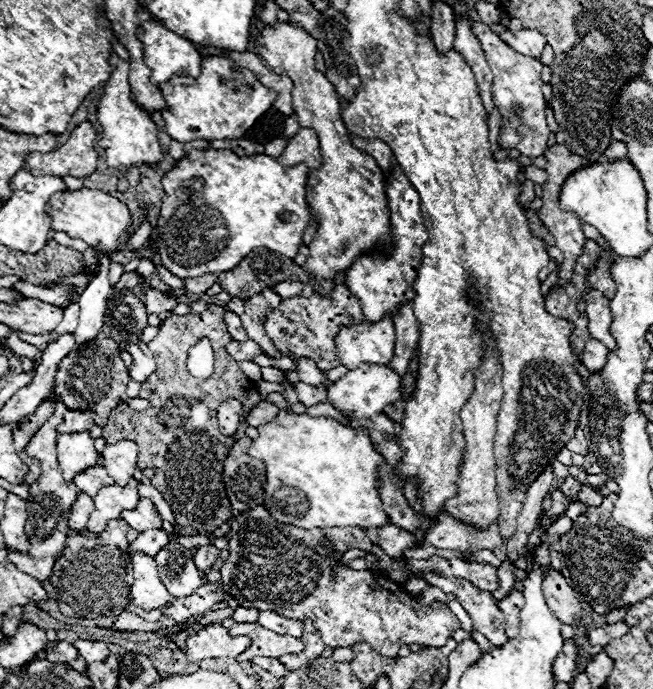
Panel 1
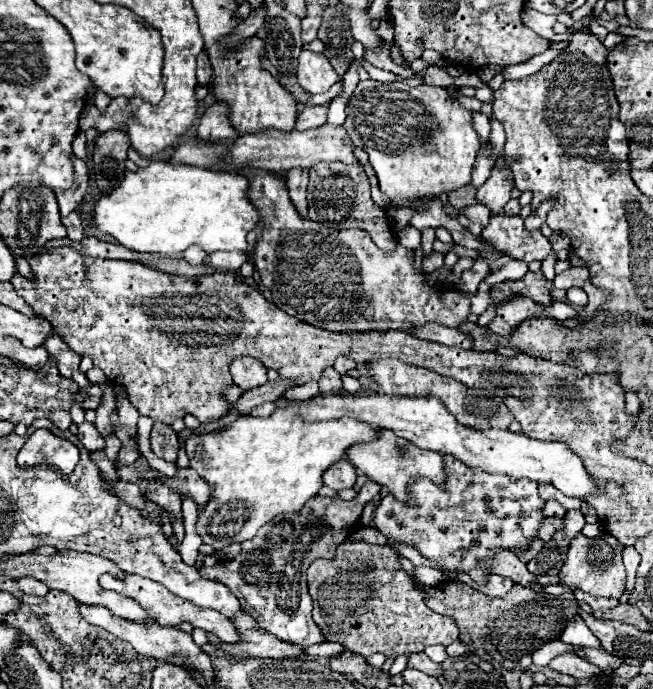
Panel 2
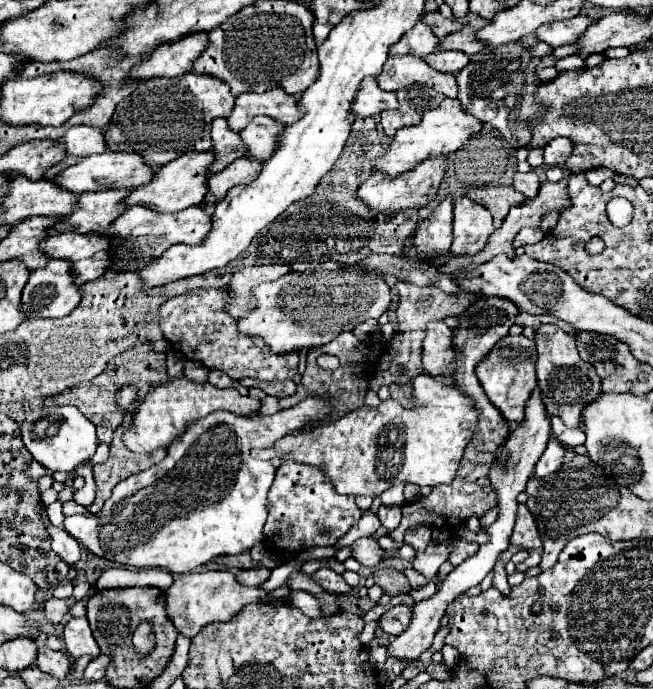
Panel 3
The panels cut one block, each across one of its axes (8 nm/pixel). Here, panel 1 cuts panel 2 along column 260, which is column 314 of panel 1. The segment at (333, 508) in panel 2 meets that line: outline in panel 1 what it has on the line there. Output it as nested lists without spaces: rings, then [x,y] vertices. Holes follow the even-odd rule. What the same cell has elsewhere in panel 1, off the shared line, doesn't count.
[[[256,506],[252,510],[246,510],[244,514],[234,512],[232,524],[224,538],[228,540],[228,558],[220,568],[222,590],[244,608],[258,608],[260,612],[272,610],[284,618],[300,622],[312,620],[326,646],[346,648],[356,642],[368,642],[384,656],[398,656],[398,648],[402,644],[424,644],[440,648],[446,644],[452,632],[460,628],[458,618],[446,604],[434,602],[432,606],[422,606],[400,584],[392,580],[386,582],[384,576],[383,582],[380,582],[370,570],[356,572],[344,566],[342,556],[346,550],[372,546],[366,534],[356,526],[306,530],[292,524],[276,522],[264,506]]]

